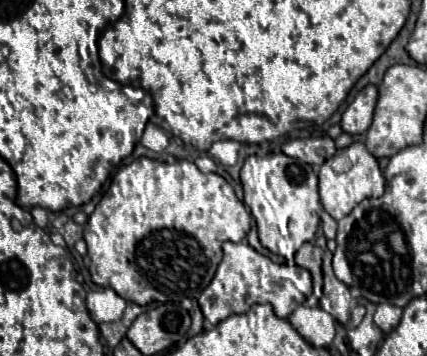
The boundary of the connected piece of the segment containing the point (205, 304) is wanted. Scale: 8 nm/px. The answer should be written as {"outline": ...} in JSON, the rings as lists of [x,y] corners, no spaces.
{"outline":[[[246,241],[239,242],[239,244],[225,242],[223,252],[225,252],[223,260],[221,260],[211,284],[199,296],[201,312],[213,326],[219,324],[221,320],[229,318],[231,314],[243,314],[253,304],[263,304],[263,302],[271,304],[279,318],[287,318],[291,314],[291,310],[295,310],[295,306],[303,304],[305,296],[311,294],[311,276],[303,268],[297,268],[299,267],[297,265],[274,263],[267,256],[253,250]]]}

